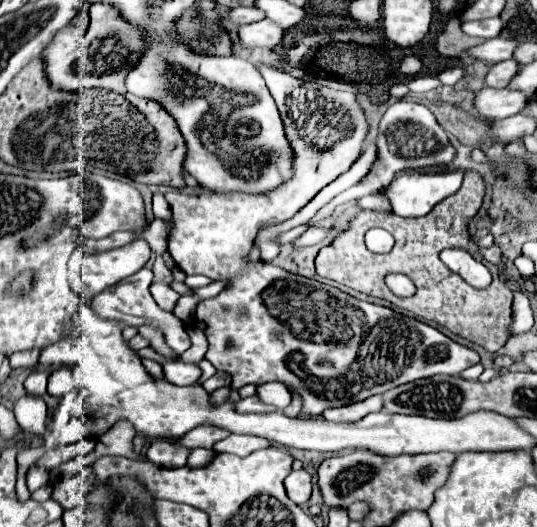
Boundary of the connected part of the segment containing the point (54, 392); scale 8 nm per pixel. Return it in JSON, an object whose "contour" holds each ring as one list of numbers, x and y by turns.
{"contour":[[60,368,60,370,54,370,50,374,50,380,48,380,48,394,50,396,62,398,72,388,74,388,74,378,72,378,72,370,70,368]]}

